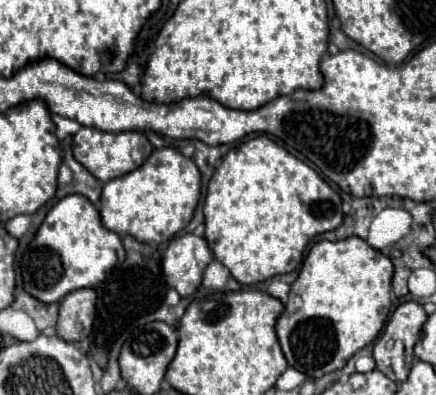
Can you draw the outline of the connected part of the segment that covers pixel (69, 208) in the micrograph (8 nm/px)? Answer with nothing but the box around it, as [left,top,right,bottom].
[23,196,121,304]

